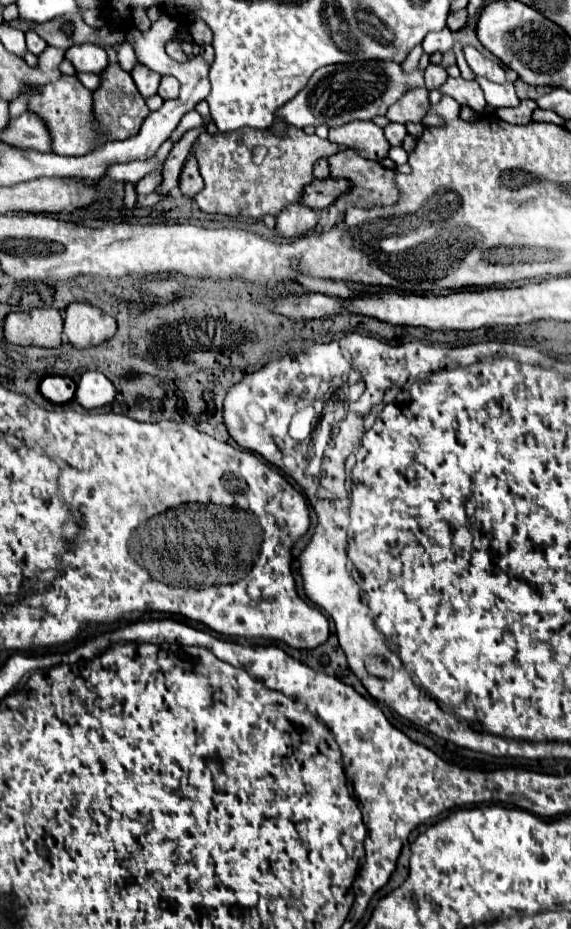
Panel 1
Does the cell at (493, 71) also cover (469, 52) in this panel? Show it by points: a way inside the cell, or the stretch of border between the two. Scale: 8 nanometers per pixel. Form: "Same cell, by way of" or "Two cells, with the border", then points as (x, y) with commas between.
Same cell, by way of (481, 64)

